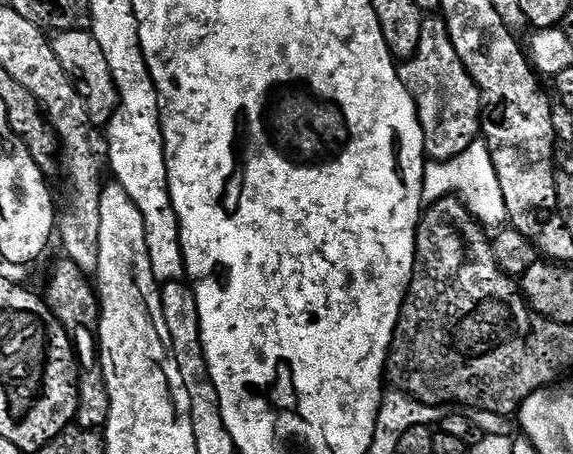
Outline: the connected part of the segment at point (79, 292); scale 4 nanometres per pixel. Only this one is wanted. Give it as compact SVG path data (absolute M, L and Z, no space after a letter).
M61 259L48 277L48 286L42 289L50 311L62 323L62 327L73 338L84 337L82 345L83 372L80 375L80 402L76 412L75 424L82 429L103 430L110 415L110 391L104 382L104 370L98 365L98 322L100 319L100 299L89 274L78 263Z

